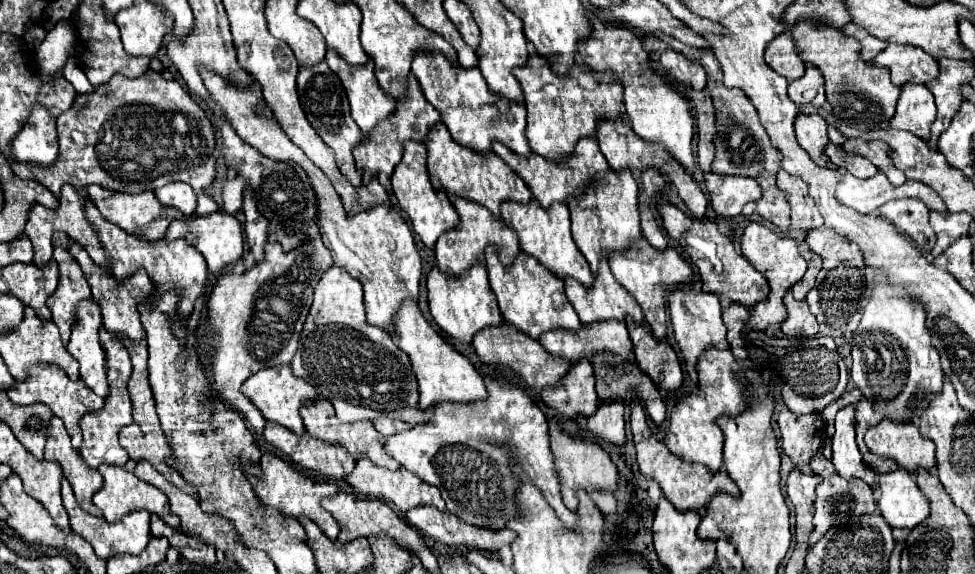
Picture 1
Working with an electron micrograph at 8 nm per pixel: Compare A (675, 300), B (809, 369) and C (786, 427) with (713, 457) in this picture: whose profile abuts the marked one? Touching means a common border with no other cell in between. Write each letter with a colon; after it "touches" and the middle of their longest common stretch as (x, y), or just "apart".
A: touches (702, 353)
B: touches (736, 360)
C: apart

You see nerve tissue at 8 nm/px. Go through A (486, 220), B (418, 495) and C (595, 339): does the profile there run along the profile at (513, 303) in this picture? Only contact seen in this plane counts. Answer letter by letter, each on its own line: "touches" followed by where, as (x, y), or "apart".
A: touches (498, 255)
B: apart
C: touches (559, 329)

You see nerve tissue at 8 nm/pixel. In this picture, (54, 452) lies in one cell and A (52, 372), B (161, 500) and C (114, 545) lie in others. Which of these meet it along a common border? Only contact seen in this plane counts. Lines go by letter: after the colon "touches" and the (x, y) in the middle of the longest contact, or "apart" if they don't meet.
A: touches (67, 431)
B: touches (95, 492)
C: touches (76, 500)

